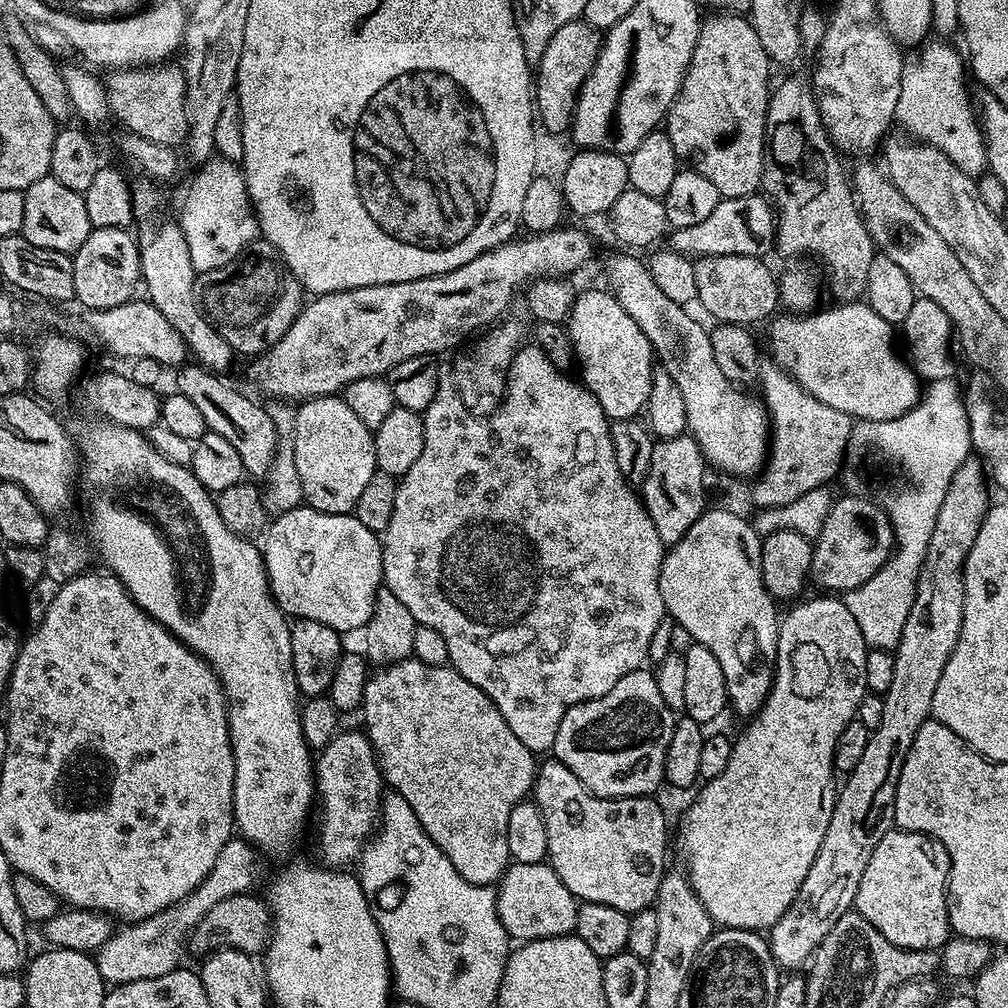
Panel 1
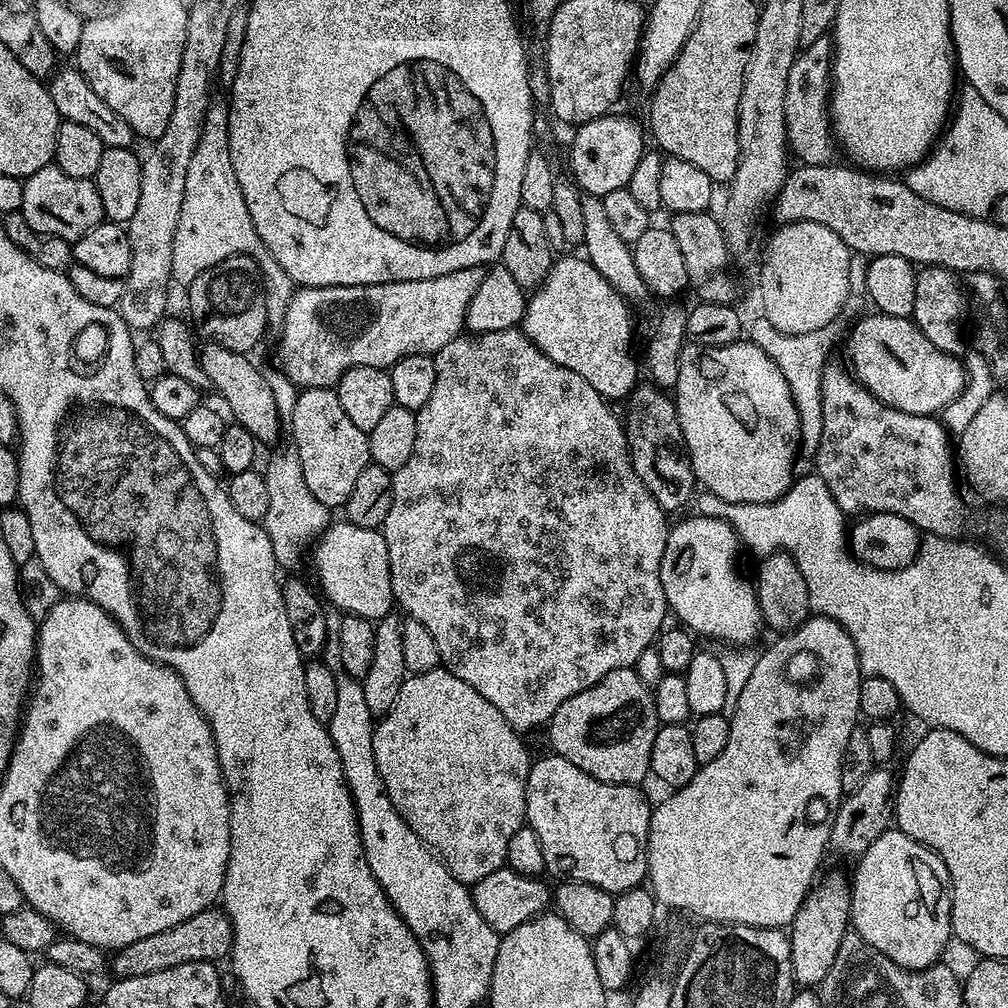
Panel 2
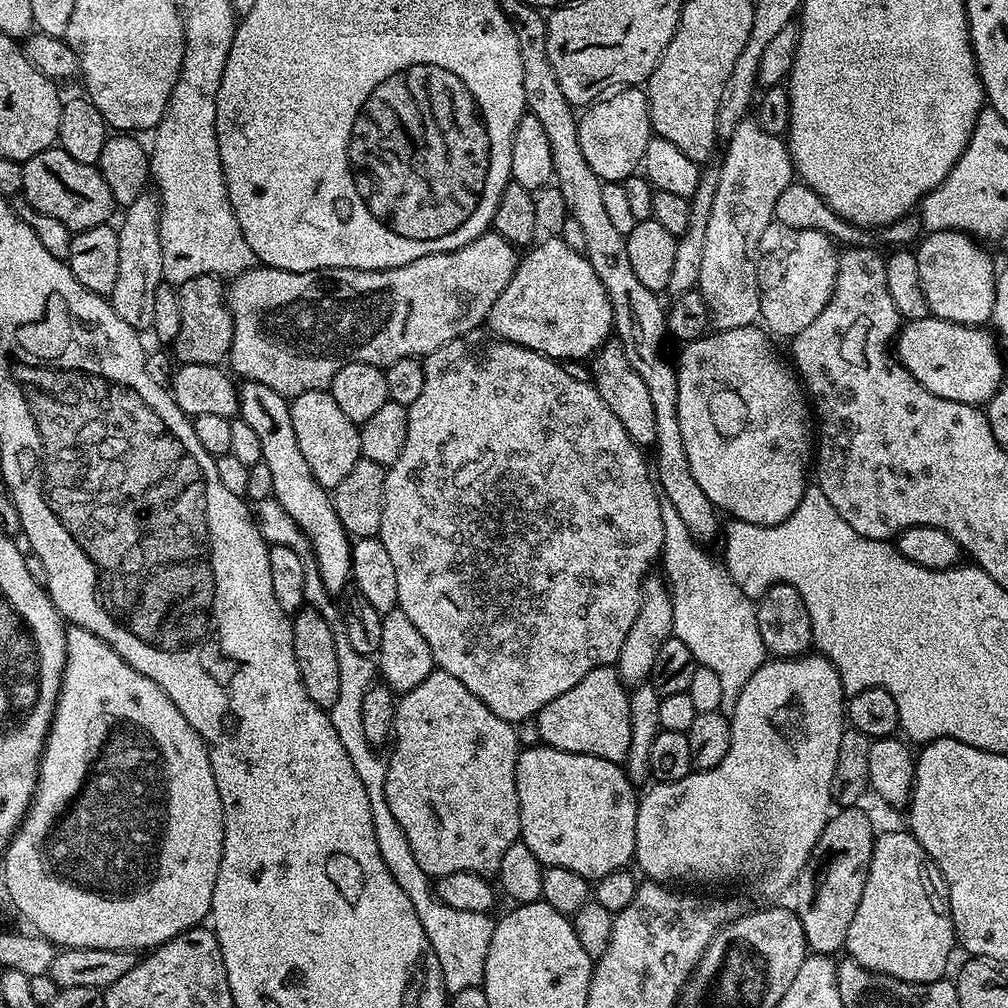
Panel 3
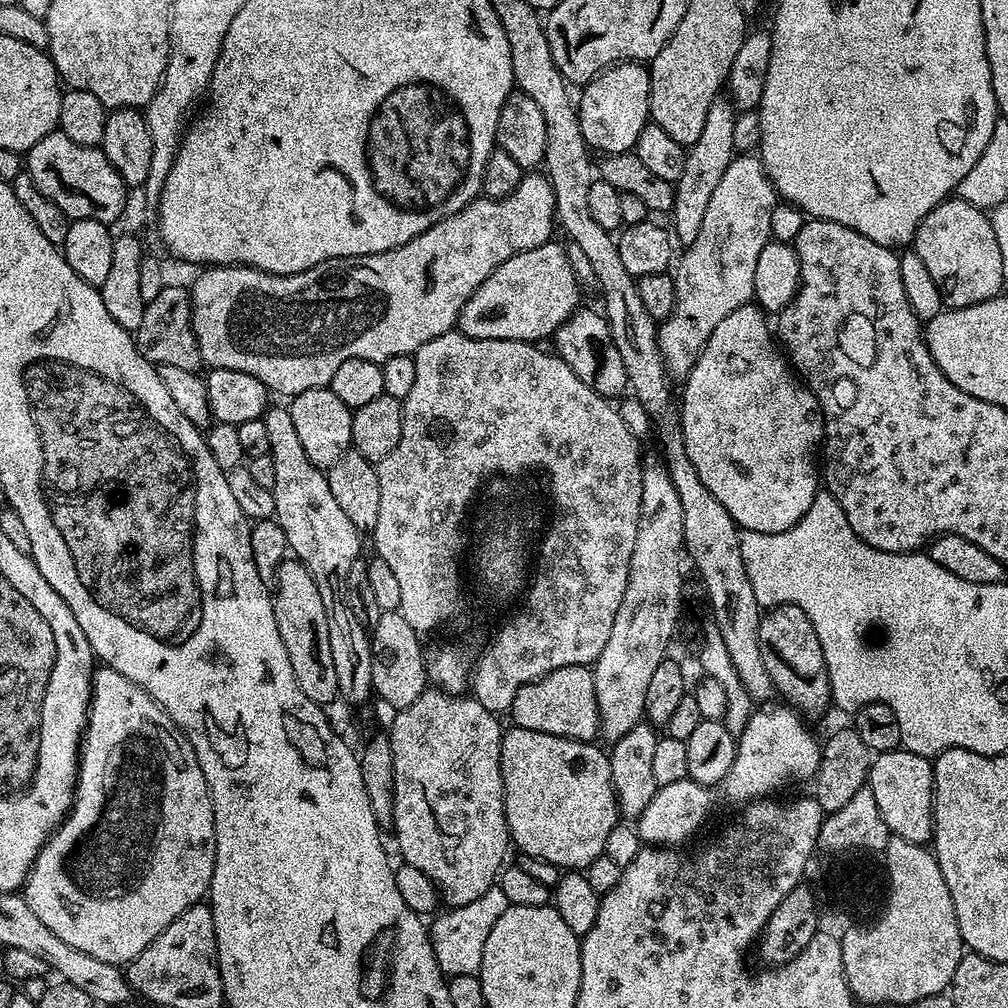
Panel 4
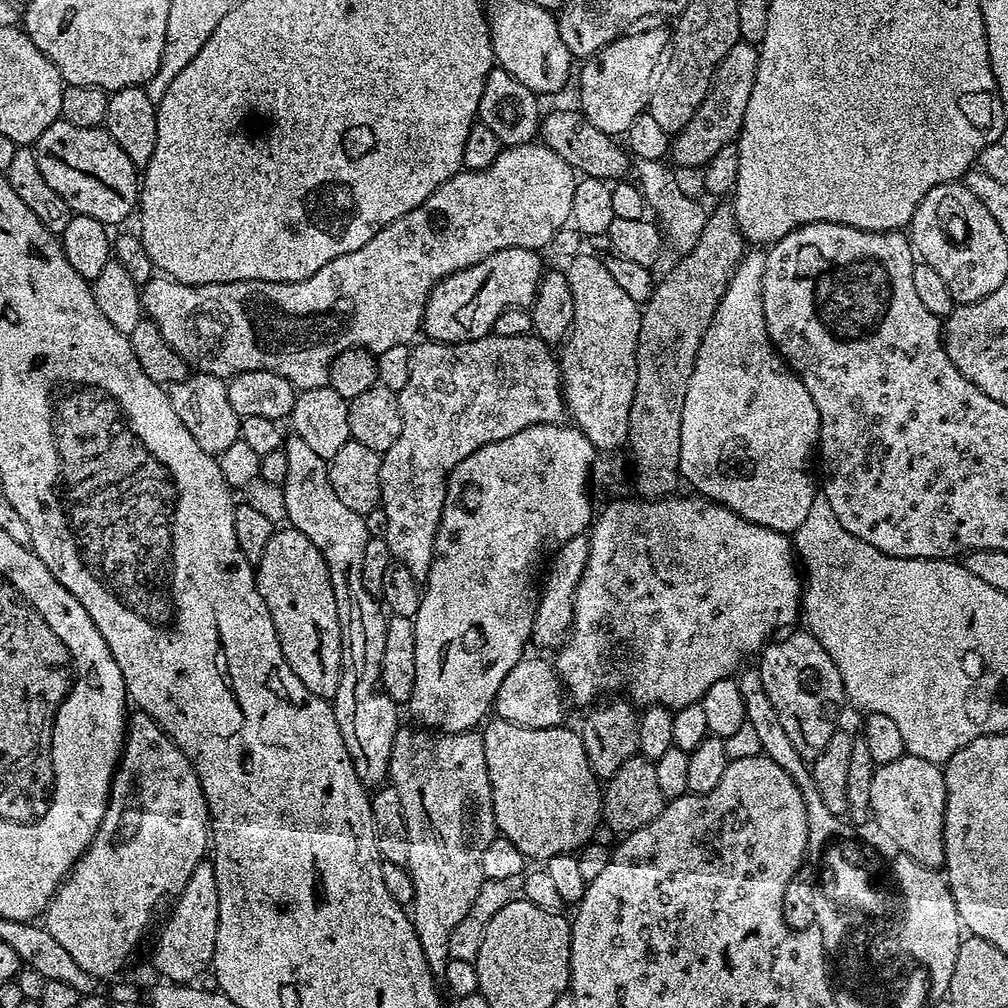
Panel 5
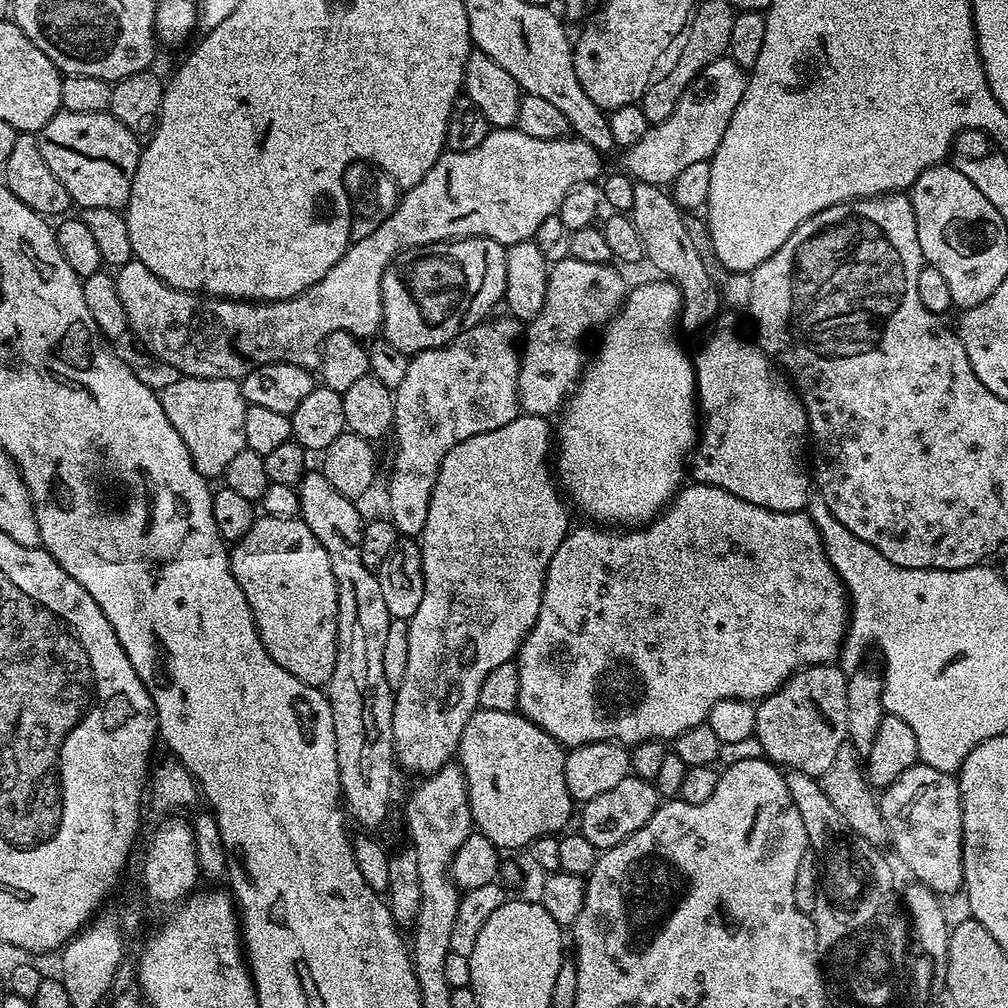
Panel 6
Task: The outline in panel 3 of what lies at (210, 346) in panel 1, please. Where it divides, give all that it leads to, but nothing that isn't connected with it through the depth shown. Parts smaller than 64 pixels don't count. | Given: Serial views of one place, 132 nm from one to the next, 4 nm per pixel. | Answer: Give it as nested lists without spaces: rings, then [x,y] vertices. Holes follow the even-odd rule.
[[[251,382],[241,383],[238,391],[238,416],[246,422],[246,426],[251,426],[258,433],[262,445],[262,462],[270,469],[270,475],[274,478],[274,499],[304,531],[326,590],[336,594],[339,593],[339,588],[347,589],[352,574],[353,541],[334,510],[329,489],[323,488],[314,478],[314,474],[310,474],[310,466],[306,466],[306,458],[302,458],[302,449],[298,447],[298,438],[294,434],[294,422],[290,422],[289,401],[270,390],[270,386]]]

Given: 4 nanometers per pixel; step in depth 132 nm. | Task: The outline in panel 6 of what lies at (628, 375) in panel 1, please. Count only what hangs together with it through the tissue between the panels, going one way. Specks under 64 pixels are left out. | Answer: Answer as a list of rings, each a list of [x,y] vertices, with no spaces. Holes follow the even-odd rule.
[[[471,236],[427,245],[423,254],[401,254],[389,263],[382,276],[383,339],[388,340],[390,346],[398,346],[398,350],[409,354],[440,348],[458,334],[473,328],[482,318],[491,317],[492,307],[503,301],[505,290],[506,248],[490,238]]]

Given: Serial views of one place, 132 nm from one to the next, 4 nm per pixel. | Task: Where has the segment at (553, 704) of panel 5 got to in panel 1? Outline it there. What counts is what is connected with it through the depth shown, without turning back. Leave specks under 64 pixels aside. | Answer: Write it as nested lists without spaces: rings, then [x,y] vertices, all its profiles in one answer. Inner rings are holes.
[[[637,670],[626,674],[622,682],[617,682],[614,690],[602,694],[602,698],[587,700],[575,704],[562,718],[558,726],[558,734],[552,743],[551,755],[560,760],[586,786],[586,790],[594,796],[607,800],[617,800],[627,796],[652,796],[665,783],[664,767],[666,766],[666,750],[670,746],[670,734],[674,734],[677,713],[666,706],[662,693],[658,690],[658,682],[651,671]]]

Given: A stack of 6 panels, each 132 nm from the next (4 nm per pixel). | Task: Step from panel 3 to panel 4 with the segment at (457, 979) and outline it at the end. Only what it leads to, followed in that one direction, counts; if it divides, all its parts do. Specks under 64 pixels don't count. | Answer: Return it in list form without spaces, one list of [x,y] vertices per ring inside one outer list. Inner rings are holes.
[[[493,886],[490,890],[486,890],[486,894],[482,894],[482,898],[474,898],[474,902],[466,906],[441,911],[431,921],[433,924],[430,924],[430,935],[434,958],[445,977],[451,978],[458,974],[474,976],[479,973],[482,966],[482,950],[486,950],[486,938],[490,938],[494,922],[498,922],[498,918],[502,918],[502,914],[506,914],[509,907],[506,894],[502,894],[499,886]]]

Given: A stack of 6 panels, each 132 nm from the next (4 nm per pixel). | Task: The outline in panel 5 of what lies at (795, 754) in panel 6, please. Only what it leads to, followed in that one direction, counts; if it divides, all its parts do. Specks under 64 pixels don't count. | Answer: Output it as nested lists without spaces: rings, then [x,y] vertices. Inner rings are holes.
[[[788,630],[777,635],[764,645],[758,656],[758,667],[762,674],[762,686],[766,686],[766,694],[770,697],[770,703],[782,722],[790,742],[794,742],[794,750],[802,754],[806,761],[813,761],[826,750],[830,738],[841,727],[840,711],[846,708],[844,683],[842,674],[838,674],[838,666],[834,666],[834,658],[826,654],[826,646],[818,642],[818,638],[807,630]]]

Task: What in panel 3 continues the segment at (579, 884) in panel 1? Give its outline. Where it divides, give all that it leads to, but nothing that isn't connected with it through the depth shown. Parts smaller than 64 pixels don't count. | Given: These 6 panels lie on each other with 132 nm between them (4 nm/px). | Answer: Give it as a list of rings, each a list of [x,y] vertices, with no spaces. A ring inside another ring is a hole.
[[[525,747],[516,757],[520,840],[534,850],[541,864],[574,870],[574,874],[582,874],[582,878],[589,882],[601,880],[614,870],[628,868],[636,855],[636,823],[640,801],[637,785],[633,784],[627,771],[615,760],[539,747]]]

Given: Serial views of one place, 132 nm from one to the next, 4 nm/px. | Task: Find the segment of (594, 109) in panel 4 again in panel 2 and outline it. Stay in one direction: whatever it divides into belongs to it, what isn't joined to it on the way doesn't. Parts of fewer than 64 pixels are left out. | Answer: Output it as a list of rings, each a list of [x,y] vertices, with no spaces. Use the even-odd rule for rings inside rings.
[[[616,115],[593,116],[590,122],[579,125],[573,131],[576,133],[572,136],[572,153],[568,156],[572,163],[570,176],[581,193],[603,198],[610,194],[610,190],[626,188],[630,174],[634,174],[634,166],[638,166],[638,158],[642,158],[646,151],[645,129],[640,129],[628,116]]]

